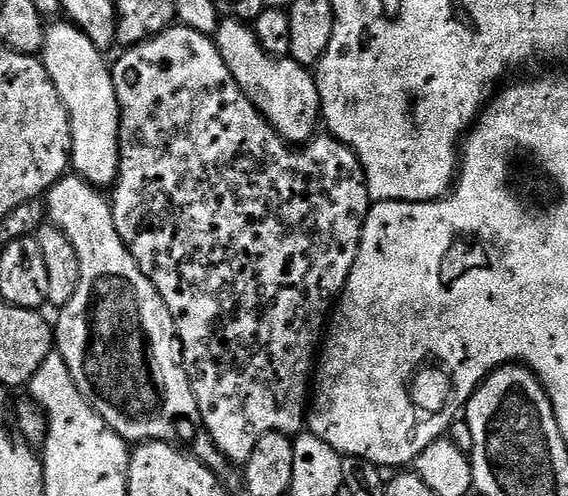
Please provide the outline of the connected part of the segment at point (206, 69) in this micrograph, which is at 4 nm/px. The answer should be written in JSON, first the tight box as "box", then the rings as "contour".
{"box":[109,24,373,464],"contour":[[[172,24],[156,38],[124,49],[122,53],[111,66],[119,105],[119,174],[109,194],[113,224],[141,272],[158,288],[173,316],[175,334],[183,346],[183,367],[197,400],[198,421],[207,429],[206,437],[228,463],[246,464],[261,436],[269,432],[295,436],[308,421],[317,355],[329,326],[333,303],[347,286],[349,272],[357,260],[363,225],[373,205],[367,177],[356,154],[334,136],[316,136],[302,148],[288,144],[247,99],[245,92],[241,92],[233,72],[229,72],[225,60],[221,60],[221,52],[208,35],[193,32],[188,26]]]}

